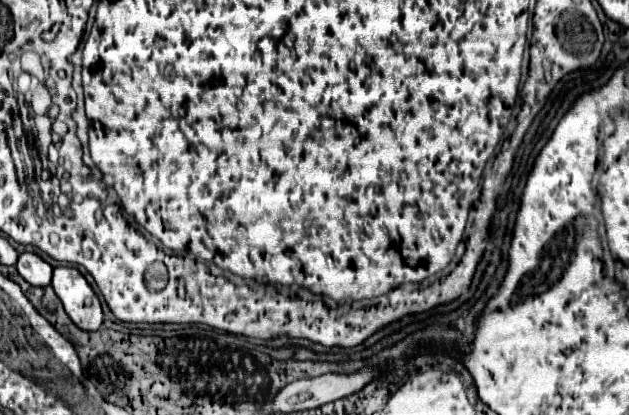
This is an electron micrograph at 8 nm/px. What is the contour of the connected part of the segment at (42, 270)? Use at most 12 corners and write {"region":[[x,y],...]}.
{"region":[[22,253],[16,267],[30,285],[46,287],[52,269],[40,255]]}

